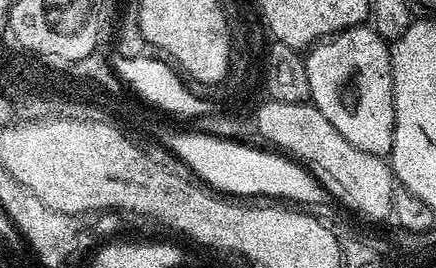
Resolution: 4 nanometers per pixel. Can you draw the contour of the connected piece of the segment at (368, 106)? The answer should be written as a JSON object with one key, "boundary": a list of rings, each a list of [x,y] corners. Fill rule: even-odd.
{"boundary":[[[368,24],[352,25],[342,33],[335,33],[312,46],[304,54],[307,67],[307,83],[311,83],[309,101],[323,111],[327,123],[347,139],[355,143],[359,151],[367,151],[376,157],[385,157],[391,151],[393,128],[395,127],[395,99],[393,98],[393,68],[389,54],[390,42],[384,41]]]}

